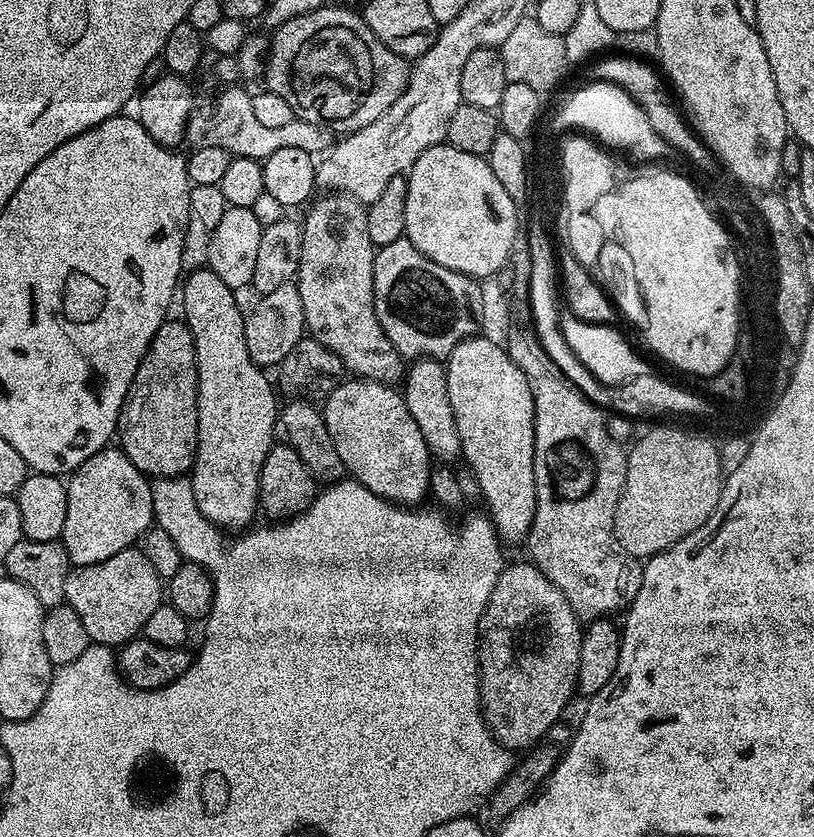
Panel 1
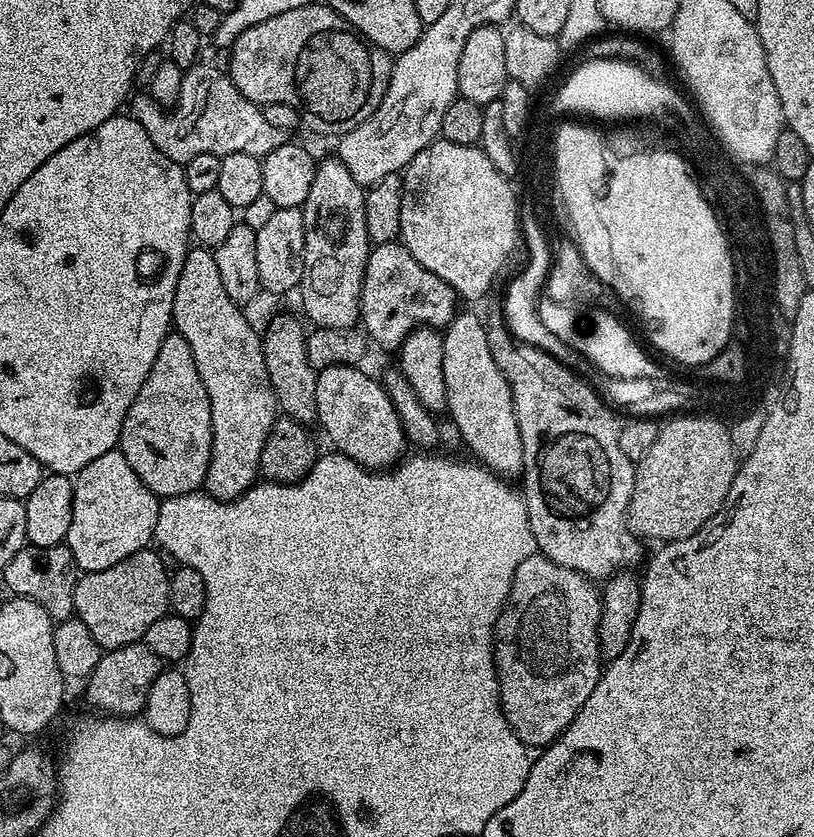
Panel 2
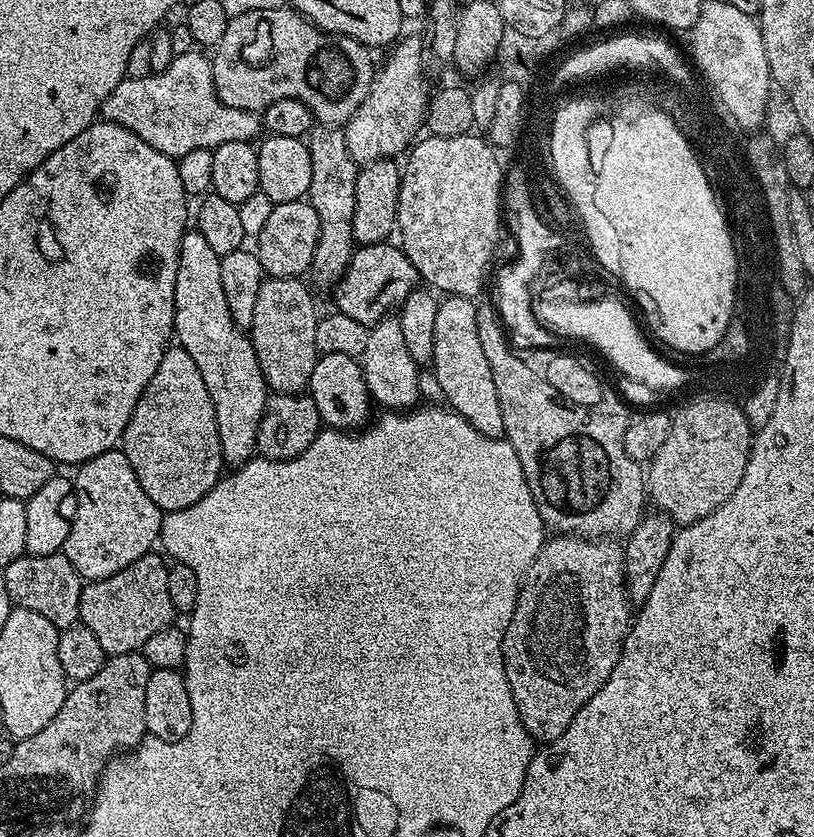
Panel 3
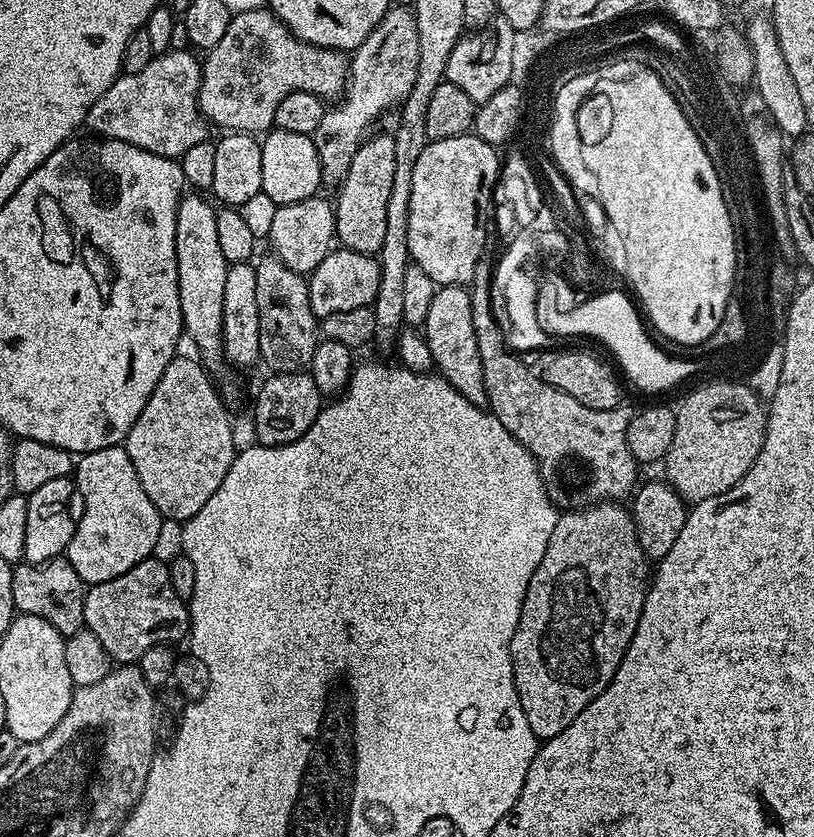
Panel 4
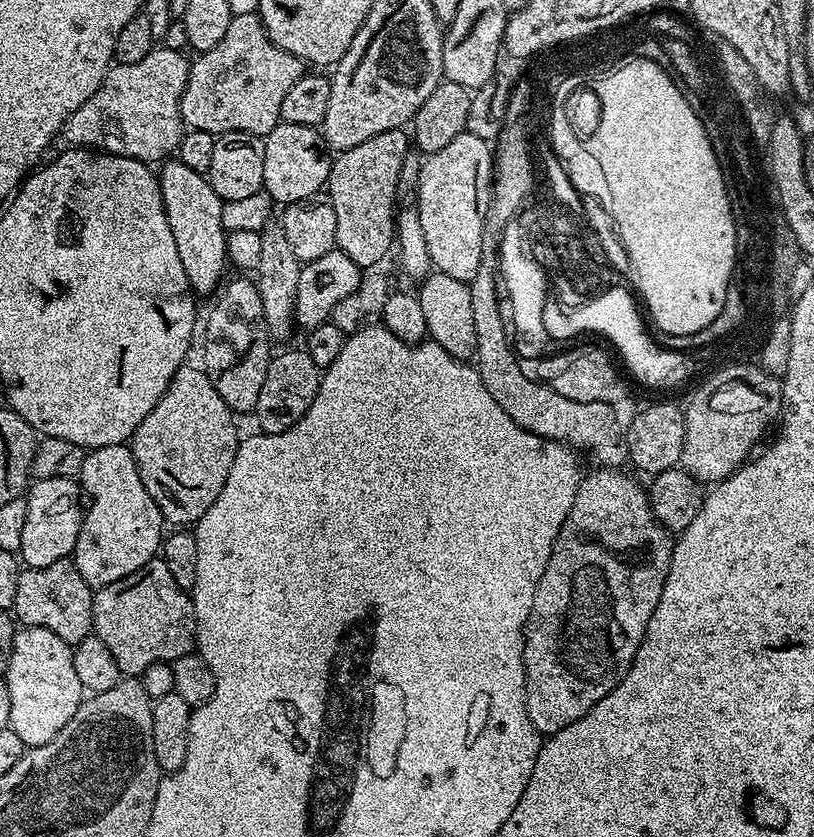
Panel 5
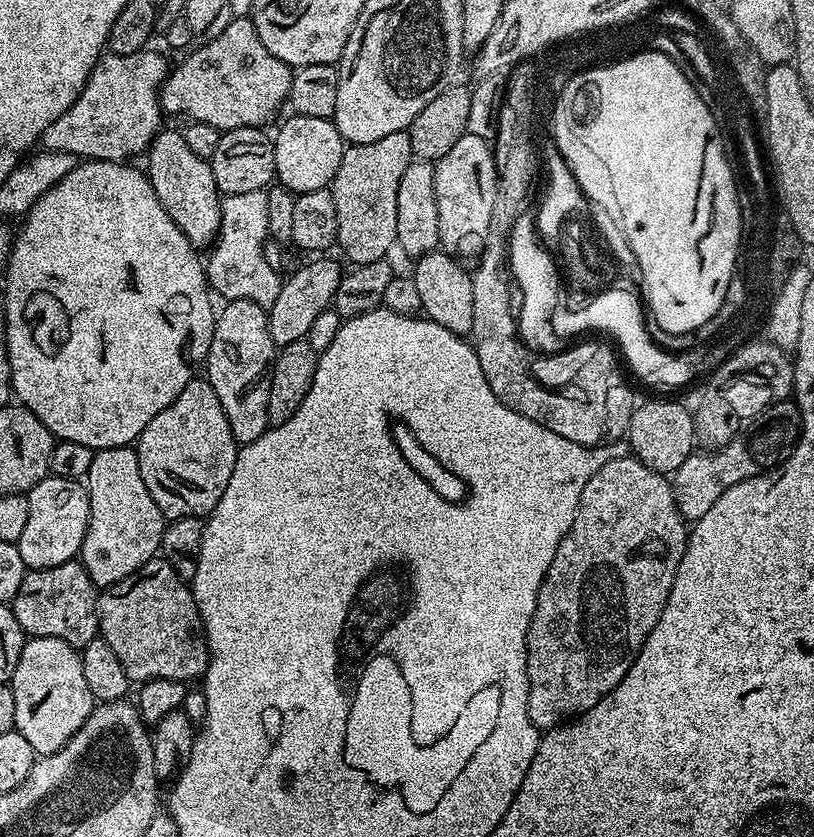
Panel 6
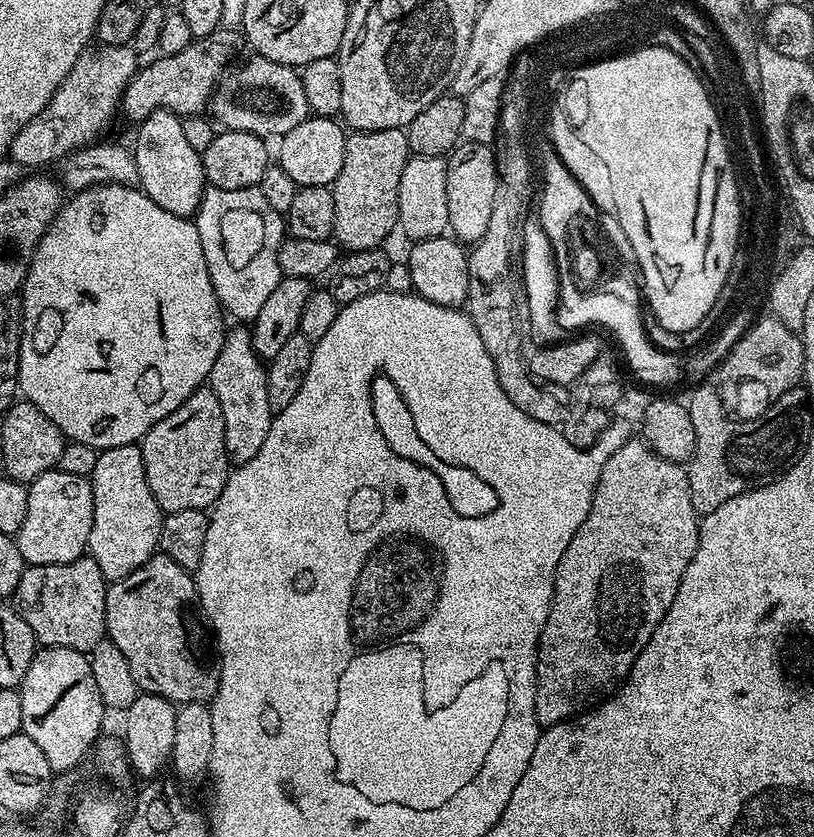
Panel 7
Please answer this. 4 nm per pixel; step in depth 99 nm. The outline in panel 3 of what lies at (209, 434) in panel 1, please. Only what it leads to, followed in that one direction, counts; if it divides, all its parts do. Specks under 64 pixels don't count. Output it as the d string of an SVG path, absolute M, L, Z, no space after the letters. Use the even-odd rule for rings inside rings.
M197 230L185 231L180 243L178 258L178 274L176 275L176 326L175 339L179 347L194 358L198 370L202 370L202 382L206 382L206 390L210 390L210 398L214 402L216 421L218 422L218 438L222 442L224 463L228 466L239 466L257 455L256 439L258 426L262 422L264 407L270 395L270 389L258 362L258 354L254 354L251 335L230 318L230 306L226 306L226 293L222 290L222 266L220 257L206 238Z

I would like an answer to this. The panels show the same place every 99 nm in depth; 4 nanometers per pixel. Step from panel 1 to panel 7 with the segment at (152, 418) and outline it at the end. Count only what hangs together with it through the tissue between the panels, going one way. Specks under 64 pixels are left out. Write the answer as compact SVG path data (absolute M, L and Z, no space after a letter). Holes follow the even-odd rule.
M211 387L198 389L190 394L190 398L186 398L186 402L182 402L182 406L178 406L178 410L174 410L174 414L166 414L162 422L155 424L146 433L139 450L144 459L146 482L150 482L150 490L165 513L211 509L222 494L230 471L230 461L226 454L226 422L222 422L222 406Z

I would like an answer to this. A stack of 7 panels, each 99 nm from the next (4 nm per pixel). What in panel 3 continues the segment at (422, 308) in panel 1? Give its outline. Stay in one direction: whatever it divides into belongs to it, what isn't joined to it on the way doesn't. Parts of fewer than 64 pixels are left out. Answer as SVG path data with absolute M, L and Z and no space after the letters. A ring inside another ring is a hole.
M366 244L353 251L344 277L334 285L335 311L346 314L346 318L354 318L354 322L371 326L399 309L421 283L421 278L403 247L393 244Z

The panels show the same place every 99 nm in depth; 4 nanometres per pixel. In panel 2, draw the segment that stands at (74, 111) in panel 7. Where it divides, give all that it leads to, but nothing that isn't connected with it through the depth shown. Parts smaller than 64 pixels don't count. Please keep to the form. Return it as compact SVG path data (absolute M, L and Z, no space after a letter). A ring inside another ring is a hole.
M197 62L183 73L178 103L167 111L148 94L131 101L131 115L150 134L150 142L174 162L184 165L198 154L229 156L254 154L263 158L270 150L289 143L289 133L266 122L261 105L250 102L237 88L223 67Z

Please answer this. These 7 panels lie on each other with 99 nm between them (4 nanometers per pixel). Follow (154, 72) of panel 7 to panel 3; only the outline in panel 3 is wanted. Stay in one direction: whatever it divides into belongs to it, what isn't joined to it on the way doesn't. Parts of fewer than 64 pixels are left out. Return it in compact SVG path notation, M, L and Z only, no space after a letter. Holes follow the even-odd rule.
M285 6L282 8L271 8L270 10L250 10L246 14L238 14L229 19L226 26L226 34L222 34L222 42L218 42L214 51L211 53L212 73L214 74L214 86L218 98L226 106L232 106L234 110L244 110L246 112L254 112L262 114L270 106L274 106L274 102L278 102L281 98L294 98L298 102L305 104L312 111L313 121L319 122L324 126L343 126L358 110L358 106L362 106L362 102L366 102L366 98L372 89L372 81L375 80L378 71L377 65L372 65L373 53L368 45L360 44L354 38L349 36L341 36L331 32L323 32L317 24L309 22L305 16L301 16L295 8Z

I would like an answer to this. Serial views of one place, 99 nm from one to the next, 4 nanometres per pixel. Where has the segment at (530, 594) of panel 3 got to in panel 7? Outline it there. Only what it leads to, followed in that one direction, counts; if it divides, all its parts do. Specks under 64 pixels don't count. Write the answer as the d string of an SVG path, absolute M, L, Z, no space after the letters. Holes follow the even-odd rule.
M640 438L628 440L621 448L614 450L614 454L610 454L606 466L602 466L602 474L598 478L598 486L590 506L590 514L586 514L586 522L582 522L578 534L570 538L570 546L566 546L562 554L562 562L558 562L552 605L548 611L546 626L540 635L540 644L536 647L536 717L542 726L560 724L564 720L570 720L580 715L581 712L591 709L597 702L605 699L627 677L638 654L644 649L646 642L650 642L654 630L662 622L666 610L670 610L678 594L682 574L686 574L686 566L696 553L700 537L700 521L701 517L694 510L694 502L690 502L688 469L683 463L668 461L660 457Z

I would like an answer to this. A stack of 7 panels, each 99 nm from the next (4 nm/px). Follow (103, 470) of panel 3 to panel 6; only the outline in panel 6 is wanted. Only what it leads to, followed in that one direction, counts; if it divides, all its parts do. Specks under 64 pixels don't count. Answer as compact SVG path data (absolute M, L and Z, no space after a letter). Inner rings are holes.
M135 447L101 448L93 451L90 470L86 477L88 490L88 529L80 547L79 563L90 574L97 589L109 588L111 584L122 582L130 574L139 570L147 560L153 559L160 551L166 517L158 510L146 482L142 482L142 470L138 466Z

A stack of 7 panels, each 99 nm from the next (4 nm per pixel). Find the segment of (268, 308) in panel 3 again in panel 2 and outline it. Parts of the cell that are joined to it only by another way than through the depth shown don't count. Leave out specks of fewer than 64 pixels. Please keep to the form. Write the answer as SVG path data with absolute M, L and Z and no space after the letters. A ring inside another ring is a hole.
M276 316L269 322L268 329L263 329L262 343L266 358L266 374L270 374L270 386L276 395L279 411L300 424L311 425L316 420L314 390L317 369L308 358L306 328L292 316Z

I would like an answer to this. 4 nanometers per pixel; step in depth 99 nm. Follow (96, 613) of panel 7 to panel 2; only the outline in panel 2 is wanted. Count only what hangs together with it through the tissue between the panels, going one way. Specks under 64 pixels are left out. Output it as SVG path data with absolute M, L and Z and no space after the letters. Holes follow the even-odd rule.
M67 543L58 546L34 546L28 544L2 570L4 584L12 596L21 596L30 602L38 602L54 622L71 620L74 616L74 586L78 569L74 554L70 554Z

